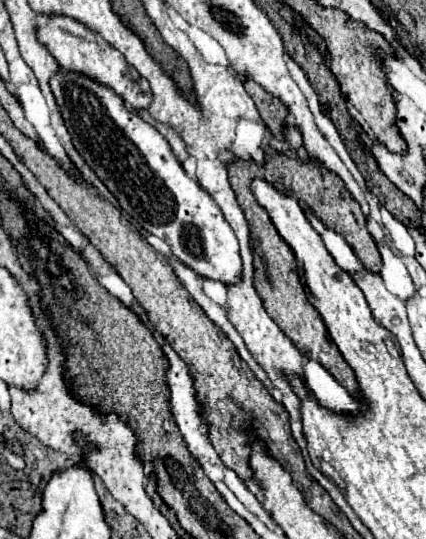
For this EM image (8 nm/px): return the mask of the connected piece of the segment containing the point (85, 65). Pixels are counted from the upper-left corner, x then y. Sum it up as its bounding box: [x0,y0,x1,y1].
[37,16,153,110]

